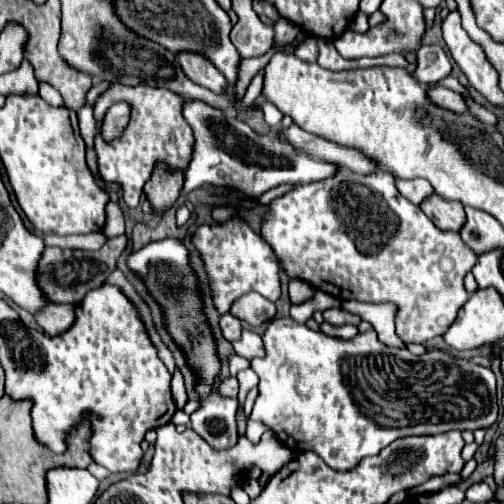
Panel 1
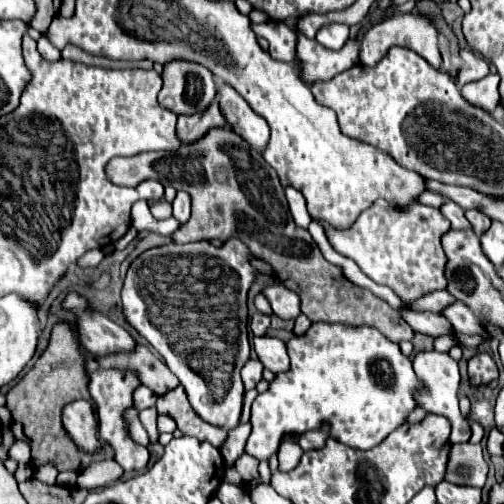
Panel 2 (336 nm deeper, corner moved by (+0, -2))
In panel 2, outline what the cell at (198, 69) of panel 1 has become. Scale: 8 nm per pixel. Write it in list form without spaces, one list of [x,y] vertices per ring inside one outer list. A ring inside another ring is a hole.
[[[225,83],[217,85],[217,99],[219,107],[223,107],[223,117],[227,119],[227,125],[231,125],[231,129],[239,137],[251,143],[253,149],[263,151],[269,139],[267,123],[251,111],[247,101],[243,101],[243,97],[233,87]]]

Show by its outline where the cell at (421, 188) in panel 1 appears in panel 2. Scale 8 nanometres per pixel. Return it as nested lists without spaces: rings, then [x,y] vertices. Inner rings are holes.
[[[445,201],[439,209],[441,209],[443,215],[451,221],[451,227],[453,227],[453,229],[467,229],[467,227],[471,227],[469,221],[465,219],[465,211],[463,211],[459,205],[455,205],[453,201]]]

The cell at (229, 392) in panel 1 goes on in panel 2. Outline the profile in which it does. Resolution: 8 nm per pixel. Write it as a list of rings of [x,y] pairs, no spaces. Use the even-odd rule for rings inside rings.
[[[249,359],[241,371],[241,377],[243,377],[243,385],[245,389],[255,389],[255,385],[261,381],[261,371],[263,371],[263,365],[259,363],[259,359]]]

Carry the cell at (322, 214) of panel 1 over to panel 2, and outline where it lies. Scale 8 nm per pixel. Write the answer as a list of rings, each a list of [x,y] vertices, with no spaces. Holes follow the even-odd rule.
[[[375,203],[375,207],[363,211],[363,215],[359,215],[359,219],[347,227],[347,231],[335,231],[335,227],[327,227],[323,219],[315,221],[327,229],[327,239],[335,251],[353,259],[359,269],[375,283],[391,287],[405,305],[431,291],[447,289],[447,257],[443,255],[441,235],[449,229],[449,221],[441,215],[439,209],[415,203],[415,207],[399,211],[399,207]]]

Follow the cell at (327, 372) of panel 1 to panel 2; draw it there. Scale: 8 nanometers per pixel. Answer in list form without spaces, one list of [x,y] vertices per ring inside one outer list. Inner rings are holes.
[[[313,323],[301,337],[287,341],[287,353],[291,369],[277,373],[265,393],[259,393],[251,407],[251,435],[245,445],[245,453],[257,461],[267,461],[279,447],[285,435],[299,435],[303,431],[315,431],[319,423],[331,423],[331,439],[351,449],[373,449],[395,431],[395,427],[407,423],[407,417],[417,409],[415,391],[419,391],[419,377],[411,367],[411,359],[399,351],[399,345],[389,341],[373,327],[349,327],[339,323]]]

